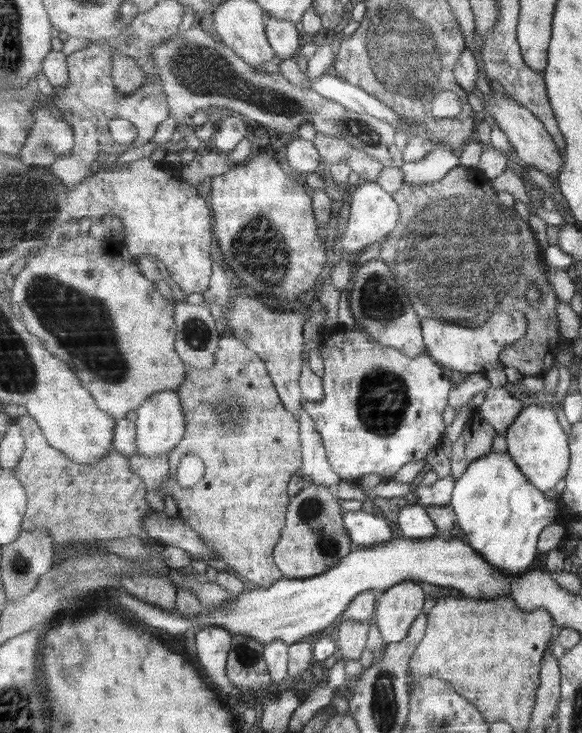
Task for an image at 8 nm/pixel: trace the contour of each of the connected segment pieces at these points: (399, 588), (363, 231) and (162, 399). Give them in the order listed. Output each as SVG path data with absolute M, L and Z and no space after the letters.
M414 581L399 583L386 591L382 591L382 596L379 602L377 602L374 622L381 629L384 641L387 644L400 643L403 639L407 638L412 624L423 612L425 600L427 600L427 596L425 596L423 588Z
M359 181L352 189L352 201L350 202L350 216L346 229L335 242L335 253L341 256L361 253L369 244L385 240L391 232L395 232L399 218L399 203L394 195L387 192L378 182Z
M165 391L152 395L141 408L136 410L136 415L138 416L135 420L137 425L136 443L139 447L139 455L149 458L169 457L186 435L186 416L182 411L182 399L178 392Z

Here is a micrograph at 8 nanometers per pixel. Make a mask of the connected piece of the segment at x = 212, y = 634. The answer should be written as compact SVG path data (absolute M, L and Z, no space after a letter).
M207 625L193 634L199 664L205 674L215 682L225 694L240 692L227 674L228 656L232 649L233 635L219 625Z

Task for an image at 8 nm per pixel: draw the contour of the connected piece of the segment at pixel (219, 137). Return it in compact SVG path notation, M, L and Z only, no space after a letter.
M225 114L221 124L215 129L212 140L215 144L215 149L213 151L229 154L233 152L241 142L246 140L249 136L249 126L245 122L245 118L242 115L230 115Z

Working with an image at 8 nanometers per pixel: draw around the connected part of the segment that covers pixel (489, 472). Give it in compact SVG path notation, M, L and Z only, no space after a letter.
M494 451L477 458L468 466L456 482L450 505L457 513L458 524L466 535L467 542L500 571L515 576L525 574L529 566L535 562L537 542L543 528L549 524L557 524L561 515L565 513L561 508L561 502L551 500L544 491L539 490L528 476L523 474L509 453L497 454Z

